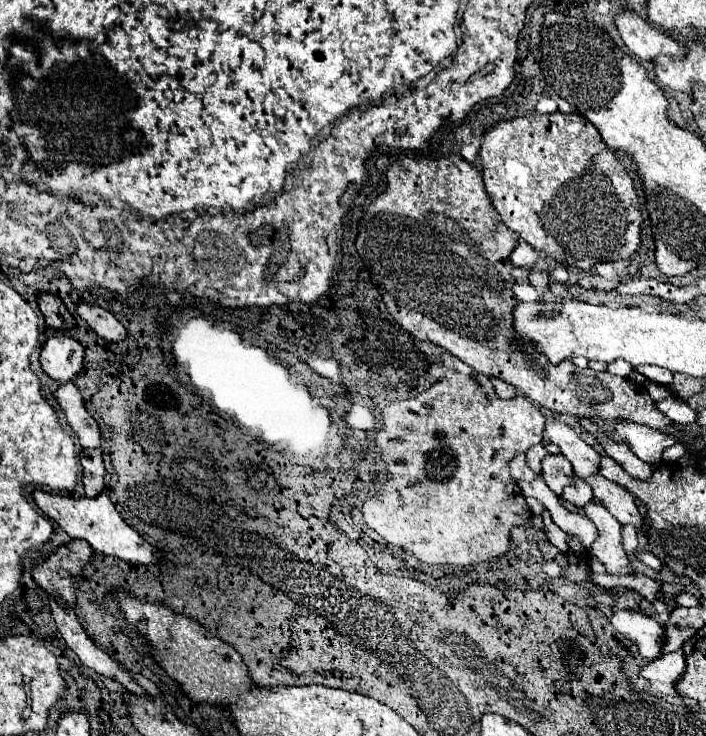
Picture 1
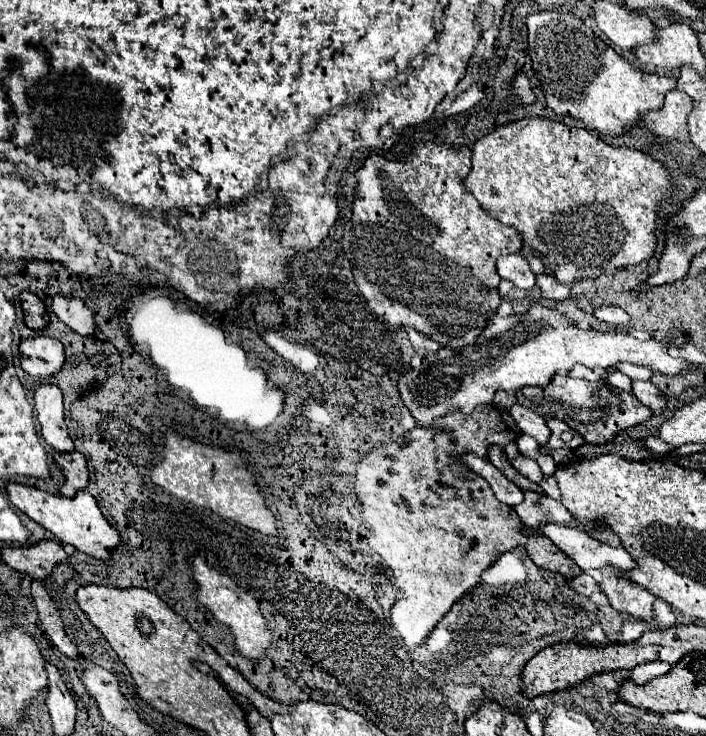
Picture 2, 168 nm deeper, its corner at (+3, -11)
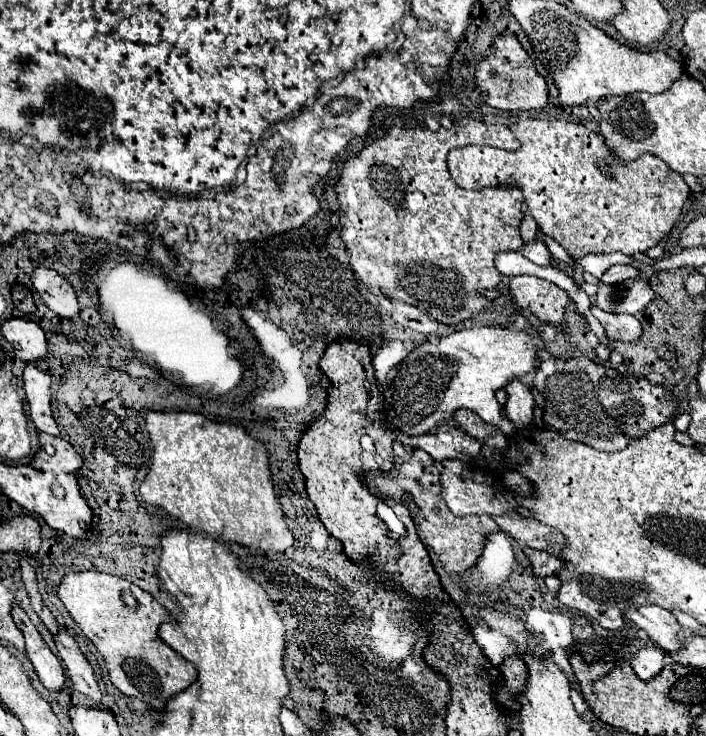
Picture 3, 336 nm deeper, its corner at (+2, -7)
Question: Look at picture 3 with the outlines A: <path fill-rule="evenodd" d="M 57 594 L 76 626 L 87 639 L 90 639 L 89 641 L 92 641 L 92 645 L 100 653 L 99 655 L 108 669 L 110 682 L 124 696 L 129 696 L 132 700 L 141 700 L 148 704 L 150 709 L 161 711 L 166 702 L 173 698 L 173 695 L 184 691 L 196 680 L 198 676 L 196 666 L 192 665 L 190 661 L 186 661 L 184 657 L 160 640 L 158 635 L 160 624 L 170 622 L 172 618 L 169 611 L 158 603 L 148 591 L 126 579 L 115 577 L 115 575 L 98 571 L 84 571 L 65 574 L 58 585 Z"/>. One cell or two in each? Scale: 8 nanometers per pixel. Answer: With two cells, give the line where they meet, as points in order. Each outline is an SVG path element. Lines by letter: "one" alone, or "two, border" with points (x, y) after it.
A: one

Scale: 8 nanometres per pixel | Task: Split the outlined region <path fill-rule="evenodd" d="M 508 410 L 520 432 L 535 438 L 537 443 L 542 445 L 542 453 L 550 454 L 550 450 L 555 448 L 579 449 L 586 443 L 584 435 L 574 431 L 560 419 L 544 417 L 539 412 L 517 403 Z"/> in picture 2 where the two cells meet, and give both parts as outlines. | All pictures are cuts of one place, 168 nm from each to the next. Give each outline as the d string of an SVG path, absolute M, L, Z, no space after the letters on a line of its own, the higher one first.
M517 403L508 410L522 434L535 438L539 445L547 446L549 444L551 431L546 418L542 414Z
M546 416L546 422L551 431L549 444L547 446L541 446L542 453L550 454L551 449L565 448L569 450L579 449L582 445L585 445L586 438L566 423L560 421L560 419Z

